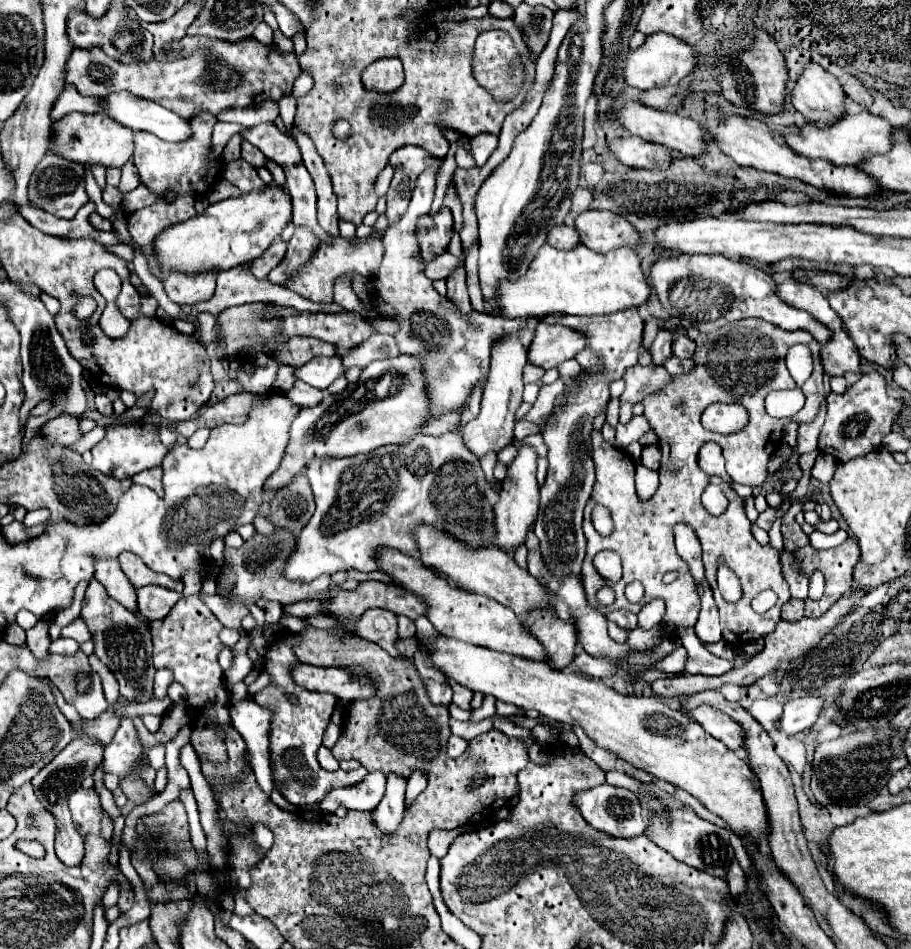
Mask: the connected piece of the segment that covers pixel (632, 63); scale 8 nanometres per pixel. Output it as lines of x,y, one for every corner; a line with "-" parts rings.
656,32
646,36
644,44
638,48
628,48
624,56
624,82
626,86
648,90
648,88
664,88
664,86
676,86
684,76
688,76
694,68
694,50
684,44
682,40
668,36
664,32

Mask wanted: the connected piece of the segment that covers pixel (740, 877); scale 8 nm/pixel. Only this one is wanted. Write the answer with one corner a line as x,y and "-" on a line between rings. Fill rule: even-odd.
734,862
734,864
730,866
730,872
728,872
728,876
726,876
726,882
728,882
728,886
730,886
730,894
732,894
732,896
740,898
740,896
746,894
746,876
744,876
744,872
742,872
742,868
740,868
738,862

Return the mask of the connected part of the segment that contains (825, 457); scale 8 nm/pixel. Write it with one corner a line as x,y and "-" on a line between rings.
821,453
811,470
811,476
822,483
829,483
834,476
834,468
838,468
838,462
829,454

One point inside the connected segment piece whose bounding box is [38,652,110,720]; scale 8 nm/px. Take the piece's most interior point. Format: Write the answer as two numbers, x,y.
81,687

